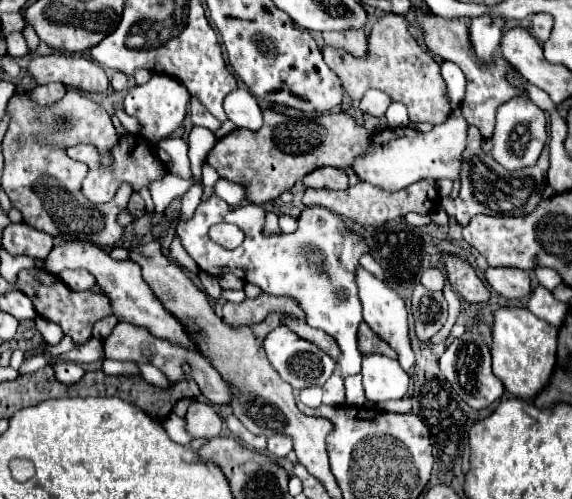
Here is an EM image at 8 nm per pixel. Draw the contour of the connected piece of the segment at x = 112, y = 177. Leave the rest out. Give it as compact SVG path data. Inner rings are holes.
M138 135L122 137L112 147L112 153L110 153L112 163L110 165L102 165L100 153L98 153L98 149L94 145L80 143L80 145L74 145L74 147L68 147L66 149L66 155L68 157L72 157L72 159L82 161L82 163L88 165L89 171L82 182L81 192L92 203L108 203L116 195L116 191L118 191L118 187L122 183L130 183L134 191L140 191L142 187L148 187L152 181L162 179L168 171L166 171L166 167L162 165L162 161L154 153L156 153L156 147L152 151L152 145L148 141L144 141L144 137L140 139Z

